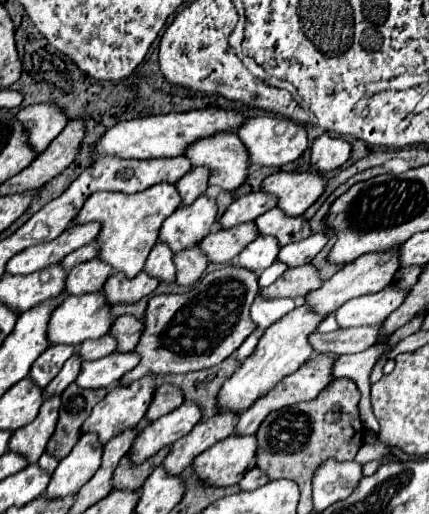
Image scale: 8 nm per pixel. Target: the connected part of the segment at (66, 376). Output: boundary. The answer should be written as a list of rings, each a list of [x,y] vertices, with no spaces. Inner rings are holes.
[[[74,352],[74,354],[66,360],[64,368],[60,370],[60,374],[48,384],[48,388],[44,388],[44,396],[48,398],[48,396],[54,396],[54,394],[62,394],[62,390],[68,388],[68,386],[76,380],[76,376],[78,376],[78,372],[80,372],[80,364],[82,364],[82,360],[80,360],[78,352]]]

